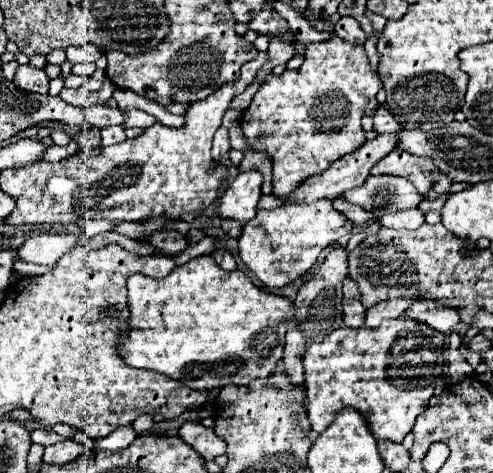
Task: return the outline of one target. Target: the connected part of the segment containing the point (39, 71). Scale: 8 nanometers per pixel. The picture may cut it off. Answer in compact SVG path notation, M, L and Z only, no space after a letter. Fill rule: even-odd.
M23 64L17 68L13 82L25 90L25 92L39 92L39 94L47 94L49 88L49 78L45 74L43 68L35 68L31 64Z

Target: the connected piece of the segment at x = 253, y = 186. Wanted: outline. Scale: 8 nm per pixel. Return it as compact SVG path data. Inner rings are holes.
M255 168L241 170L239 176L233 180L233 184L221 196L219 216L233 218L243 224L255 218L257 202L261 198L261 184L263 184L263 174L259 170Z

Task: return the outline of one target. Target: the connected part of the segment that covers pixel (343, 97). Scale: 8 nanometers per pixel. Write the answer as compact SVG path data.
M331 34L331 38L325 42L307 44L299 70L285 70L281 76L269 74L259 92L253 96L251 106L245 110L241 126L249 146L253 150L267 152L273 160L273 194L287 196L301 180L323 172L339 156L359 148L367 140L361 128L361 118L365 116L371 96L377 96L379 90L381 82L369 64L363 44L349 44L337 34Z

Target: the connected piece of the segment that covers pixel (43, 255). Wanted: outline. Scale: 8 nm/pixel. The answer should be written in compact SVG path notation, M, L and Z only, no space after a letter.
M75 232L37 234L25 240L25 244L19 248L19 258L25 262L53 266L65 252L69 252L79 242L81 242L81 234Z

